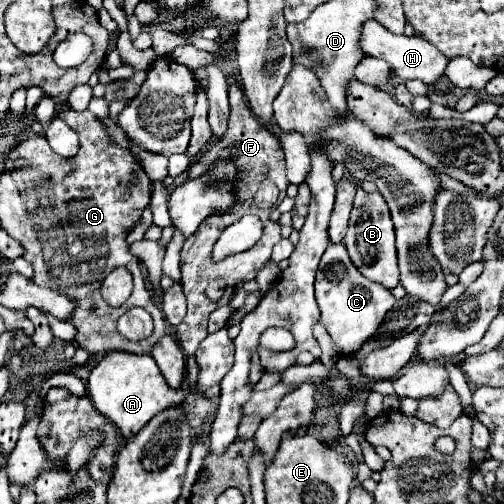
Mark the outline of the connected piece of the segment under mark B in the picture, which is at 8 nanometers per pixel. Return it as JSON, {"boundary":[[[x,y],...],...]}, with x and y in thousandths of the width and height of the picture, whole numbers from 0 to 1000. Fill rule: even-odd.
{"boundary":[[[714,369],[706,377],[706,393],[702,393],[702,413],[694,425],[694,448],[690,448],[690,464],[683,472],[683,484],[690,492],[694,516],[702,520],[702,528],[730,552],[742,560],[754,560],[766,571],[782,571],[790,563],[790,520],[786,520],[786,488],[782,488],[782,444],[778,444],[778,429],[774,417],[766,409],[762,389],[746,377],[746,381],[722,381]]]}

